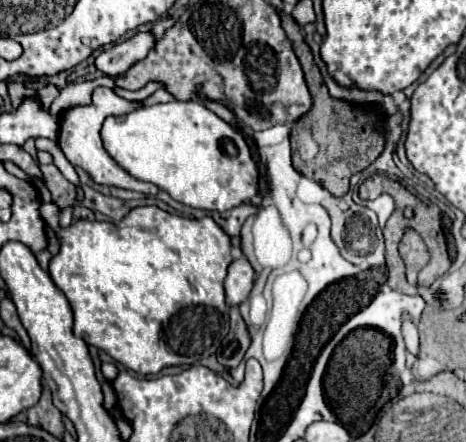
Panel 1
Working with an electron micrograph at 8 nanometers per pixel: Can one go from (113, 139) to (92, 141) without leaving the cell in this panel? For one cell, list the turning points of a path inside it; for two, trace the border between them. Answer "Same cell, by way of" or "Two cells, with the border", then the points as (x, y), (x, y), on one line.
Two cells, with the border (143, 107), (127, 115), (108, 117), (102, 125), (101, 134), (104, 147), (110, 154), (110, 157), (124, 171), (130, 173), (132, 177), (148, 182)

